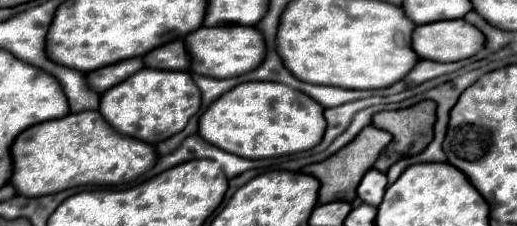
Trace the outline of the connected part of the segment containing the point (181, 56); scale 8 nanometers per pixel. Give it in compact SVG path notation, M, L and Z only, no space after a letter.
M181 39L153 49L143 57L143 61L145 61L145 67L149 69L187 69L189 67L189 55Z

